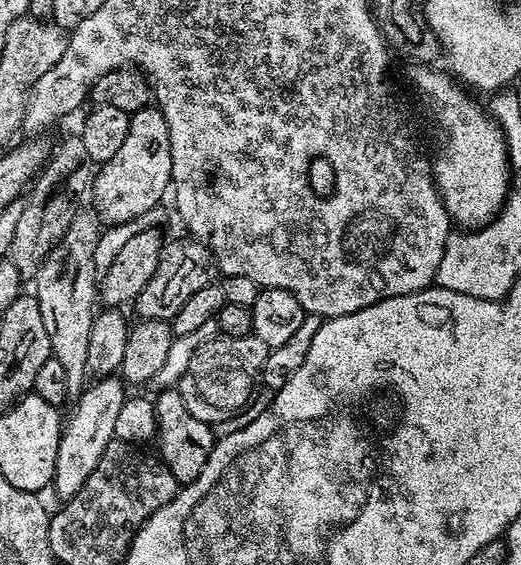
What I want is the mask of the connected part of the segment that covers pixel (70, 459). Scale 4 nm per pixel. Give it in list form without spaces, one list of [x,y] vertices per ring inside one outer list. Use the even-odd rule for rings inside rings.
[[[106,375],[97,383],[100,384],[92,383],[78,397],[79,405],[72,412],[68,422],[66,419],[59,434],[53,489],[55,488],[56,494],[61,498],[60,501],[63,502],[72,500],[77,490],[85,486],[85,478],[89,478],[89,474],[97,470],[97,462],[101,462],[109,442],[115,439],[117,413],[121,411],[121,406],[127,401],[129,395],[124,381],[118,375]]]

